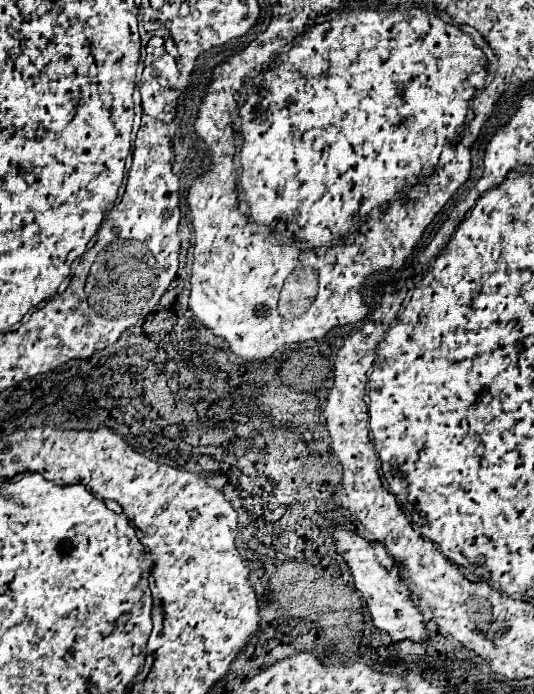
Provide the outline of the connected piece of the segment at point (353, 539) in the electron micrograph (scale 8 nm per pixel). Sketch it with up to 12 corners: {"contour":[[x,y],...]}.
{"contour":[[332,528],[374,626],[394,642],[428,638],[380,542]]}

